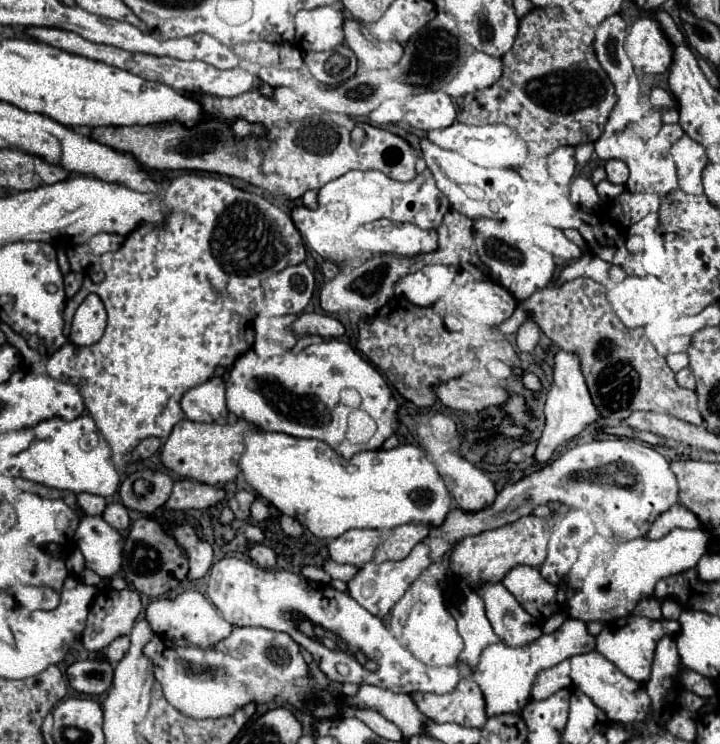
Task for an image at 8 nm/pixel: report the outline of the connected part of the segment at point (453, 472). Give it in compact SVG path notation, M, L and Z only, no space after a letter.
M445 454L439 462L439 472L449 480L451 494L459 508L481 512L483 508L491 508L495 502L497 492L493 482L465 458Z

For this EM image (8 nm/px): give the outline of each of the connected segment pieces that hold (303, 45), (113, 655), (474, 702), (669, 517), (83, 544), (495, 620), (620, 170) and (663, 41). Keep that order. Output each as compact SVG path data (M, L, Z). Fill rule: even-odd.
M343 4L323 6L315 10L301 10L295 16L295 46L303 52L331 50L343 42Z
M119 636L117 640L113 640L113 642L107 646L105 658L107 658L111 664L117 664L117 662L125 656L127 648L129 648L129 636Z
M461 680L459 686L449 694L411 694L415 706L427 716L435 720L435 724L455 722L467 728L483 728L487 722L485 716L485 700L479 686L473 680Z
M673 504L667 512L659 514L655 524L647 532L647 538L659 540L673 528L701 528L701 524L699 518L689 508L683 508L683 504Z
M81 516L73 536L85 556L85 566L101 578L111 578L121 568L121 534L101 516Z
M483 582L475 588L485 602L487 618L507 646L525 646L541 636L541 628L533 628L533 618L519 606L519 602L503 584Z
M607 160L605 162L605 172L607 172L607 180L611 184L625 184L627 178L629 178L629 168L621 160Z
M643 16L631 26L625 50L635 70L645 74L663 74L673 62L673 44L651 16Z

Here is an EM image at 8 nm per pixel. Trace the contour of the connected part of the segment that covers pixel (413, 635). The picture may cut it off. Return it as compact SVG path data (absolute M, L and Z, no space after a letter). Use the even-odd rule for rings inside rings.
M421 584L419 598L405 622L401 644L427 666L451 666L457 664L457 656L463 650L463 640L455 628L453 616L447 612L443 594L437 584Z

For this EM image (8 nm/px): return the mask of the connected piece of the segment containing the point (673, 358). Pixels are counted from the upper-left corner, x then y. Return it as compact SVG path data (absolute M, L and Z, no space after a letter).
M669 354L667 356L667 364L673 372L679 372L681 368L687 368L689 366L689 360L687 360L687 354Z

